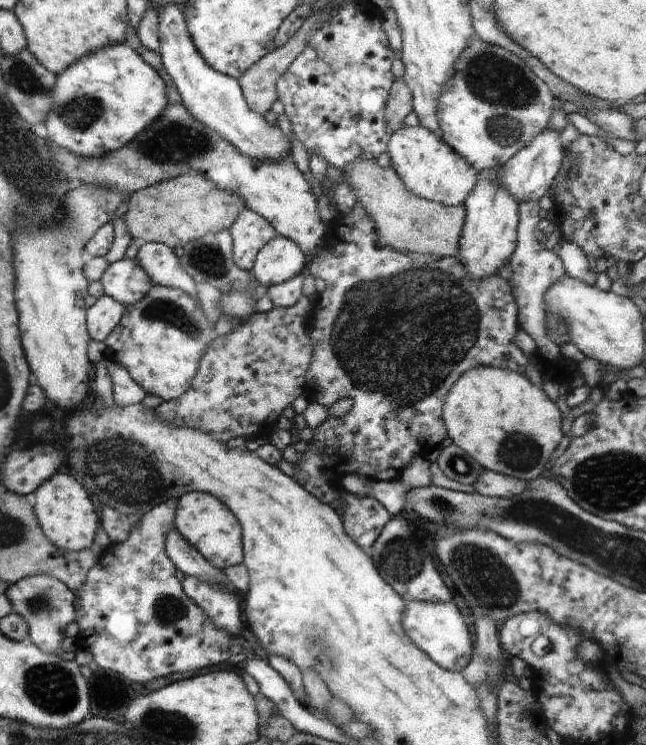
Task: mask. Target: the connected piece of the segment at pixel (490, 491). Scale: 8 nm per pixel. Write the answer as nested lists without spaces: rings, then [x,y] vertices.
[[[486,471],[476,480],[475,492],[498,499],[510,499],[522,495],[528,487],[528,481],[510,477],[493,471]]]

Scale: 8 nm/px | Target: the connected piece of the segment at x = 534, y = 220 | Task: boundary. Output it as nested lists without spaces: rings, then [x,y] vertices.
[[[523,201],[519,204],[520,223],[517,229],[516,249],[510,258],[512,269],[512,290],[517,307],[518,325],[534,339],[537,354],[550,364],[558,365],[562,356],[560,348],[554,345],[545,334],[545,295],[546,292],[565,276],[565,269],[560,258],[553,250],[546,248],[538,241],[537,227],[541,222],[538,201]]]

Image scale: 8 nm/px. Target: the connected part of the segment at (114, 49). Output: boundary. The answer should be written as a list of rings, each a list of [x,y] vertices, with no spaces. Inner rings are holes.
[[[126,42],[107,45],[74,62],[56,76],[51,108],[41,131],[52,143],[70,150],[73,154],[96,158],[109,151],[113,152],[138,137],[168,104],[162,78],[135,50]]]

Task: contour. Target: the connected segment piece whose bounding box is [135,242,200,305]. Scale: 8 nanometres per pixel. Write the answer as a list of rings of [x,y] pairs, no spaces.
[[[148,242],[138,250],[135,260],[154,285],[182,290],[196,305],[200,304],[194,280],[186,274],[179,258],[168,246]]]

